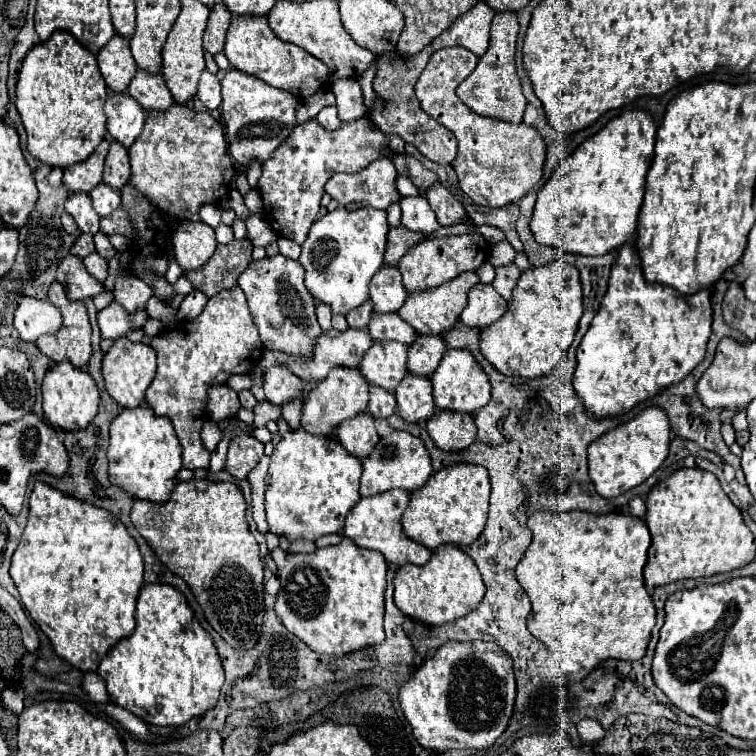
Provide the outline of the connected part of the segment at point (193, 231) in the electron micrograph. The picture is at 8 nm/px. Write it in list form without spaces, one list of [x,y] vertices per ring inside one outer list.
[[[184,220],[172,238],[174,258],[182,270],[200,268],[216,250],[216,232],[200,220]]]

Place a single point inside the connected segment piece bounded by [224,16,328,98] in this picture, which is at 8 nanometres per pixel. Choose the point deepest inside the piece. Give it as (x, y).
(251, 46)

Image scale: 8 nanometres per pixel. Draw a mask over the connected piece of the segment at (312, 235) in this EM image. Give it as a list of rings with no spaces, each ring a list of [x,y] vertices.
[[[338,206],[334,212],[328,212],[312,224],[308,238],[302,244],[298,262],[306,270],[306,288],[320,302],[330,304],[332,314],[346,316],[354,306],[368,298],[368,282],[384,266],[388,234],[386,216],[388,214],[384,210],[376,208],[360,208],[350,212],[344,206]]]

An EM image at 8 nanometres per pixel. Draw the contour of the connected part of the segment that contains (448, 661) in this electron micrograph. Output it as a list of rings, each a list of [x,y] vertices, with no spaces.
[[[450,640],[402,684],[398,698],[418,744],[446,752],[454,748],[482,750],[492,746],[510,722],[514,692],[512,656],[506,650],[482,640]]]

